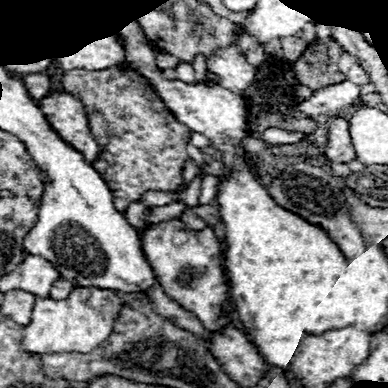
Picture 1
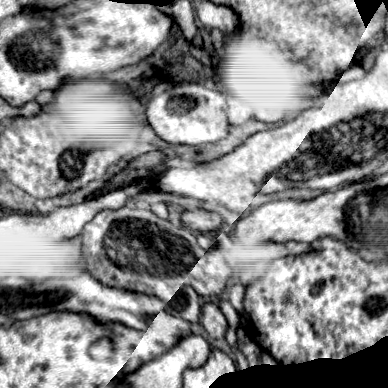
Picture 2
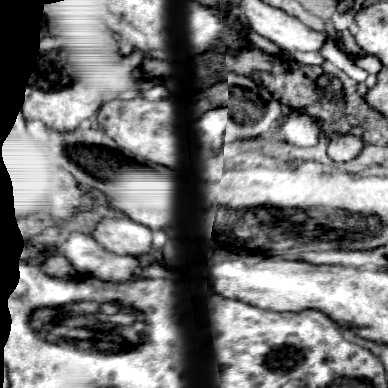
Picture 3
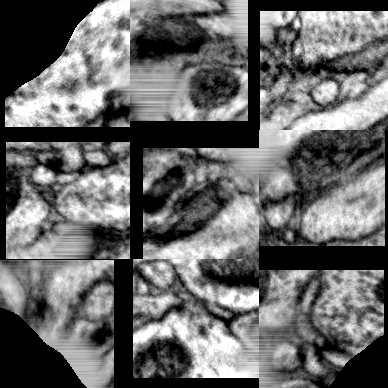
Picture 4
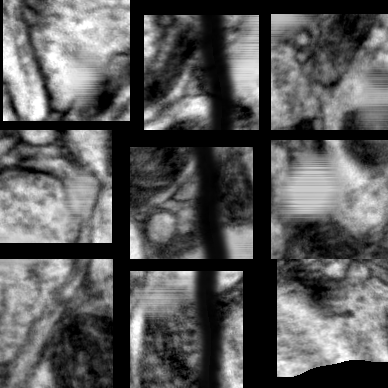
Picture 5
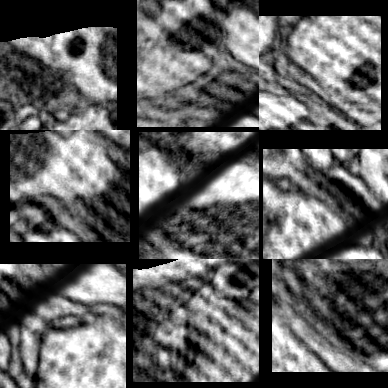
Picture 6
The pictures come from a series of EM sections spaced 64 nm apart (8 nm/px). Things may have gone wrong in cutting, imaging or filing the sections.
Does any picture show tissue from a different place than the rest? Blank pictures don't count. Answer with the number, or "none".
1

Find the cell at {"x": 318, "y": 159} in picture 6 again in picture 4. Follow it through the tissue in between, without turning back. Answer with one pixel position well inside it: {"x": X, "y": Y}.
{"x": 100, "y": 300}

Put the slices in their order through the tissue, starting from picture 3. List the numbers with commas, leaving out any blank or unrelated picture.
3, 4, 2, 5, 6

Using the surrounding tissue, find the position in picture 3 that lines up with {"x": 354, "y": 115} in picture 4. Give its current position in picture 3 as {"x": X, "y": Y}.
{"x": 346, "y": 187}

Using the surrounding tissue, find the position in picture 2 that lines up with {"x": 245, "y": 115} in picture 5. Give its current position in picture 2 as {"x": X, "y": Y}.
{"x": 63, "y": 159}

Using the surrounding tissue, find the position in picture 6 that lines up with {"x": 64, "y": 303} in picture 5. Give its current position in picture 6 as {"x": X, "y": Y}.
{"x": 310, "y": 329}

